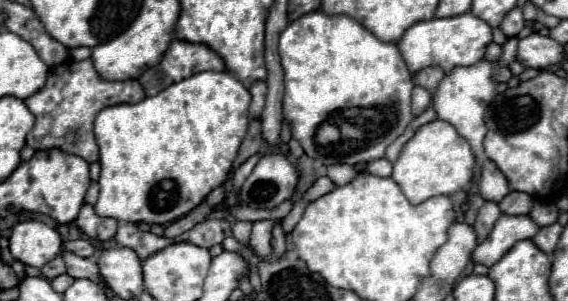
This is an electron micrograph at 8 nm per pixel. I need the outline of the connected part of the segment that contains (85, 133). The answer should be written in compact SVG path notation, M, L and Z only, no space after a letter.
M68 60L60 66L56 66L50 76L46 86L26 98L28 110L36 116L36 124L32 132L26 138L26 144L34 150L50 150L50 148L74 148L74 150L62 150L66 154L76 154L84 158L86 162L96 162L98 160L98 144L94 140L92 124L94 116L110 106L110 104L122 104L122 102L138 102L142 100L144 88L140 80L124 80L124 82L108 82L102 80L92 64L92 60Z

